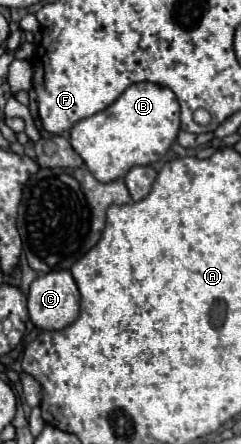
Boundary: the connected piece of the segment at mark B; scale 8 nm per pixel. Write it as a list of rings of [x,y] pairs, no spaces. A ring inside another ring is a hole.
[[[130,85],[110,107],[78,121],[70,129],[70,145],[84,159],[86,167],[102,183],[124,179],[136,165],[156,163],[174,143],[180,129],[180,107],[176,95],[162,85]]]

